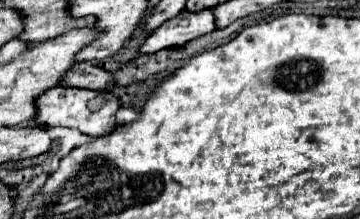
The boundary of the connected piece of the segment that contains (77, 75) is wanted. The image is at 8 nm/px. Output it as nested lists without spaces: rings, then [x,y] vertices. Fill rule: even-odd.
[[[90,62],[74,64],[60,80],[60,86],[88,88],[88,90],[104,90],[110,84],[114,84],[114,76]]]

